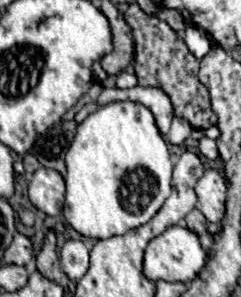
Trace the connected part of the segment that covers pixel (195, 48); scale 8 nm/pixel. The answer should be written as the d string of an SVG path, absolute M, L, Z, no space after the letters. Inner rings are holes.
M188 27L184 31L184 41L196 59L202 59L212 49L212 39L204 29Z

